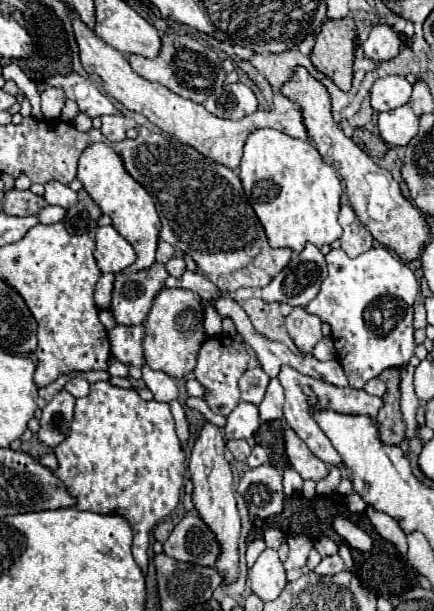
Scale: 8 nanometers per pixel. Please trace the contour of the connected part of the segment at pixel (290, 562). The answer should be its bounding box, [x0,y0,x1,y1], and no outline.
[283,534,313,570]

